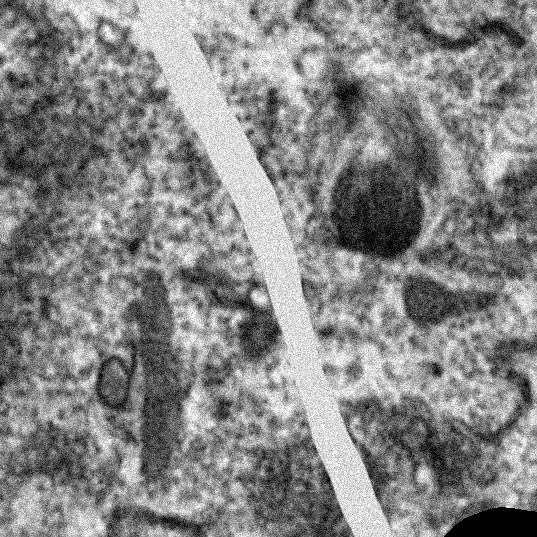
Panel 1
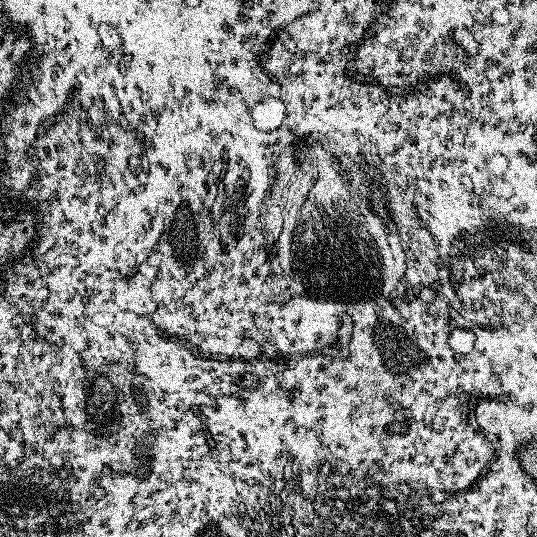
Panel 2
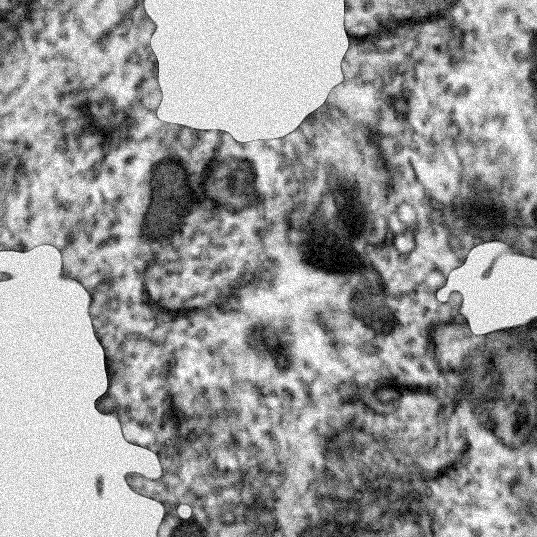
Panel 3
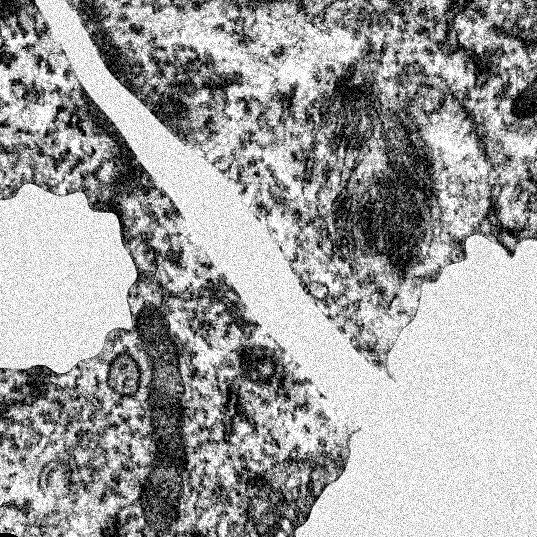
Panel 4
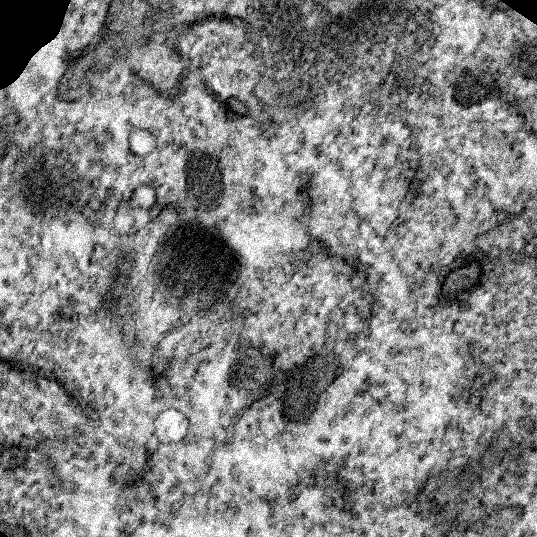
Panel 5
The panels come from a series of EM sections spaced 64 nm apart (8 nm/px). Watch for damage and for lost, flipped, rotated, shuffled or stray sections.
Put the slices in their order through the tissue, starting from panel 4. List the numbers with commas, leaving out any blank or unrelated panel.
4, 1, 2, 5, 3

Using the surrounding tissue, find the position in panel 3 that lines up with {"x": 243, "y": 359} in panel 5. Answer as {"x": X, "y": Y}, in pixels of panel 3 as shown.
{"x": 247, "y": 189}

